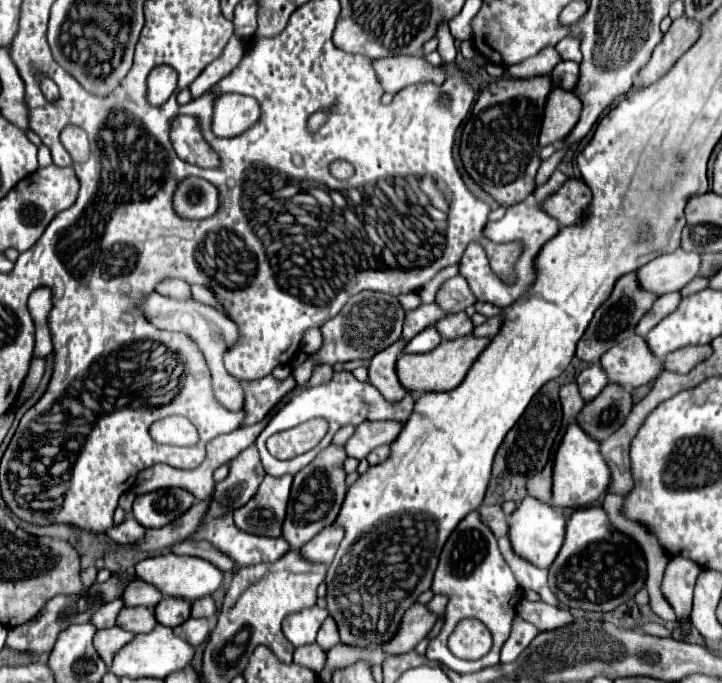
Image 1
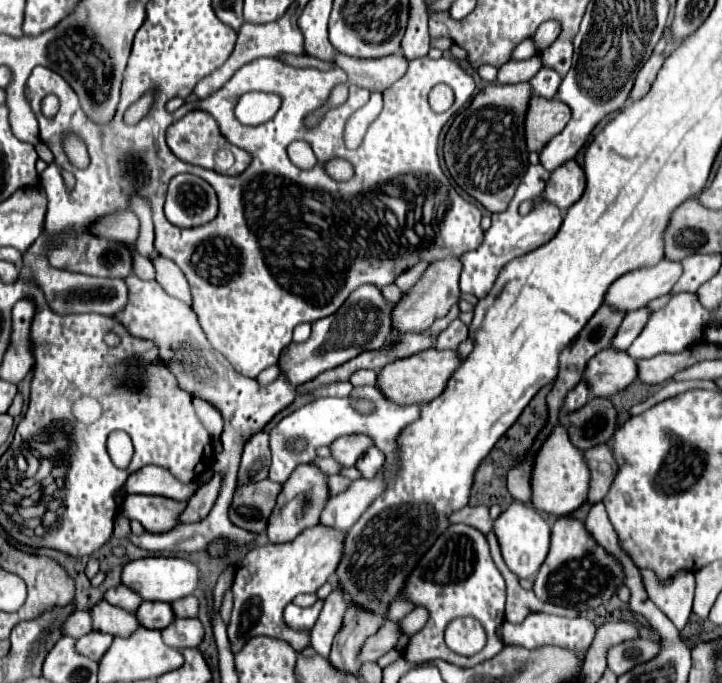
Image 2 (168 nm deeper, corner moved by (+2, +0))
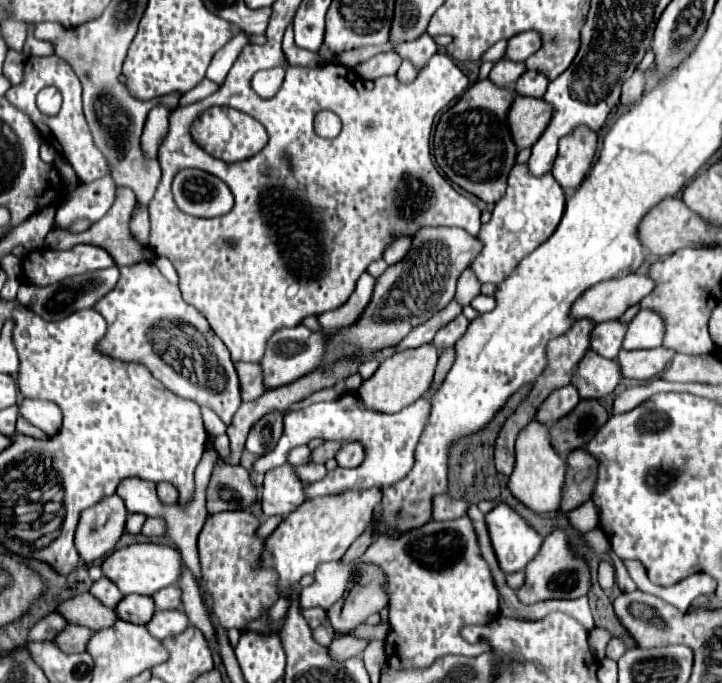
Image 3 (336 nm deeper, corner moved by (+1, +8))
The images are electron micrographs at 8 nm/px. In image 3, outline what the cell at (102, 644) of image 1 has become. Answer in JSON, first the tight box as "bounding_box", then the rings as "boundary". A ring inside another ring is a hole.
{"bounding_box":[54,624,92,654],"boundary":[[[68,624],[66,630],[62,630],[62,634],[58,634],[58,638],[54,638],[54,642],[58,642],[58,646],[62,646],[62,650],[66,650],[66,654],[84,652],[90,636],[92,636],[92,630],[86,630],[84,626]]]}

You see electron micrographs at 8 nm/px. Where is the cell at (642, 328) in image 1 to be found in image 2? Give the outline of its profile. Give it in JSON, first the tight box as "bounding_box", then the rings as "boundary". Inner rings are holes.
{"bounding_box":[613,308,651,350],"boundary":[[[641,308],[641,310],[633,310],[627,314],[627,318],[621,322],[621,328],[617,332],[617,336],[613,338],[613,348],[619,348],[619,350],[627,350],[633,340],[641,334],[641,330],[645,328],[645,322],[649,320],[649,314],[651,314],[651,308]]]}

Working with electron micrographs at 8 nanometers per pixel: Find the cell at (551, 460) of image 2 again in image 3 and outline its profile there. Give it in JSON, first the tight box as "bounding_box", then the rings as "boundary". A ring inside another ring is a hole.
{"bounding_box":[508,422,566,514],"boundary":[[[530,422],[530,426],[526,426],[526,430],[522,430],[522,434],[518,434],[516,438],[516,466],[514,474],[510,474],[508,478],[510,494],[532,512],[542,514],[558,510],[564,474],[566,474],[566,460],[560,454],[556,454],[556,450],[550,446],[548,428],[544,424]]]}

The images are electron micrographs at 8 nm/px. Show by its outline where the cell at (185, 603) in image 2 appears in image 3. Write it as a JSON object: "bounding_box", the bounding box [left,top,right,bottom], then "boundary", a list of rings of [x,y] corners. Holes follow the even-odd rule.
{"bounding_box":[152,586,182,610],"boundary":[[[168,586],[166,590],[160,590],[158,594],[152,594],[156,610],[178,610],[182,606],[180,602],[180,588]]]}

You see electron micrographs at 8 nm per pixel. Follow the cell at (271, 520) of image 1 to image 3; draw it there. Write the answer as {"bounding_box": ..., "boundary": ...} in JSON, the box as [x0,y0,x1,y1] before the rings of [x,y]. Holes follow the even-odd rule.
{"bounding_box":[206,458,256,514],"boundary":[[[218,458],[206,488],[206,500],[208,514],[224,510],[250,510],[256,500],[256,488],[242,466],[230,466]]]}

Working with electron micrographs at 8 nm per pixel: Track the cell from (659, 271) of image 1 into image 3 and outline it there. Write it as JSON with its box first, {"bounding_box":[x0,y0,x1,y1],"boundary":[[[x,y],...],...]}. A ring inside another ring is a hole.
{"bounding_box":[574,274,654,324],"boundary":[[[628,274],[624,278],[600,282],[574,302],[574,318],[588,318],[594,324],[620,318],[630,306],[640,304],[654,290],[654,282],[646,274]]]}

